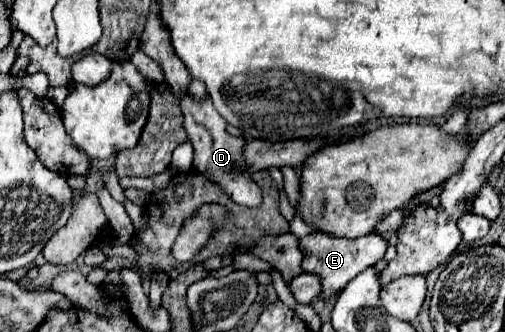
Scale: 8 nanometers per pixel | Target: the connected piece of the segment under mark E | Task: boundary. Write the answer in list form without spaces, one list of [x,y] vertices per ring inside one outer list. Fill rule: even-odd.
[[[311,233],[303,239],[299,239],[299,249],[303,253],[303,273],[313,273],[321,277],[321,297],[329,299],[331,295],[339,293],[353,277],[357,277],[361,271],[365,271],[367,267],[373,267],[377,261],[383,259],[385,249],[387,249],[387,241],[381,235],[369,233],[365,237],[357,237],[357,239],[337,239],[331,237],[327,233]]]

